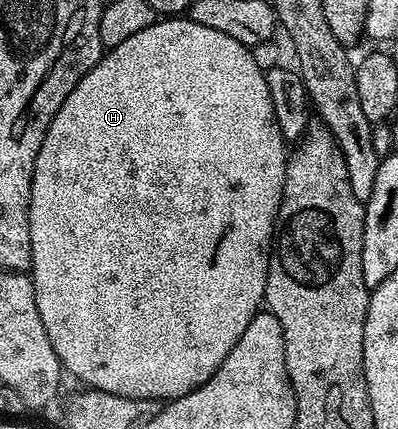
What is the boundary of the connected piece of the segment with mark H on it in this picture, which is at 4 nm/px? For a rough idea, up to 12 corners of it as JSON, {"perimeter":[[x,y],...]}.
{"perimeter":[[167,16],[31,181],[66,373],[170,400],[264,305],[288,143]]}

